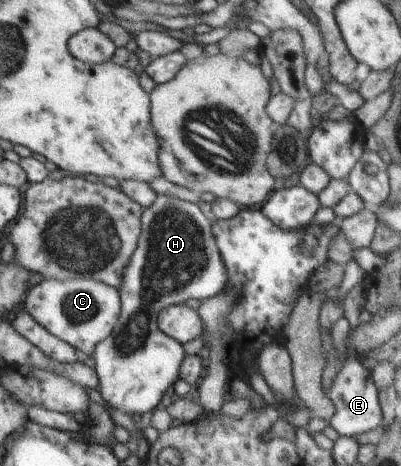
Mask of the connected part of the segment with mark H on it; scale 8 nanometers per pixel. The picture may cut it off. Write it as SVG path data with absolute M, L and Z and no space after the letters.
M157 193L156 199L141 216L141 233L136 250L123 270L121 285L117 288L121 296L121 315L112 334L98 343L93 354L100 394L107 404L106 411L125 408L129 414L138 416L156 410L161 406L162 396L171 393L186 352L182 343L165 334L158 326L160 311L168 305L179 305L186 300L212 298L224 291L228 273L217 242L213 237L213 222L204 215L197 203L191 203L170 195Z

